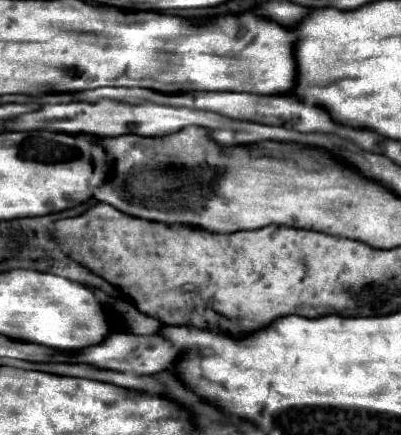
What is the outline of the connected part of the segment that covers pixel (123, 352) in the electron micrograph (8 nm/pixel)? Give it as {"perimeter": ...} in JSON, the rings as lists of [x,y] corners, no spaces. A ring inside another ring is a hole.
{"perimeter":[[[115,333],[115,335],[107,335],[107,339],[103,339],[103,343],[99,343],[99,347],[85,347],[83,351],[69,351],[67,357],[71,359],[71,363],[83,363],[83,365],[91,365],[97,369],[153,375],[153,373],[167,369],[175,361],[177,351],[167,341],[163,341],[155,335],[147,335],[147,337],[131,335],[129,337],[127,333]]]}

